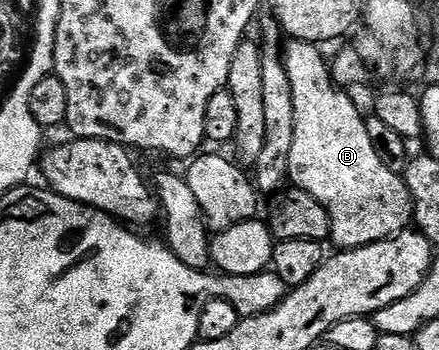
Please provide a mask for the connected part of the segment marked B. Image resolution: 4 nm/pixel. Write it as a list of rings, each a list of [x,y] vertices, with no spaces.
[[[287,40],[284,45],[288,83],[292,83],[292,99],[296,103],[296,139],[292,142],[290,177],[302,188],[299,190],[325,213],[330,223],[329,240],[335,241],[339,250],[359,249],[403,232],[411,224],[414,203],[403,174],[388,171],[380,155],[376,155],[364,113],[354,106],[353,99],[346,94],[349,92],[334,84],[331,66],[327,58],[326,61],[322,58],[322,51],[307,41]]]

